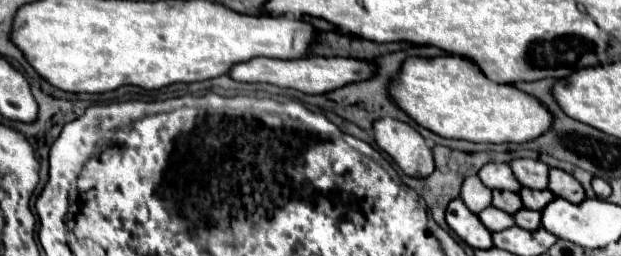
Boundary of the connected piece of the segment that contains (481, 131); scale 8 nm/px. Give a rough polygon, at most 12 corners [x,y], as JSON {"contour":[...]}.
{"contour":[[466,57],[410,59],[392,99],[440,137],[526,143],[540,99]]}

